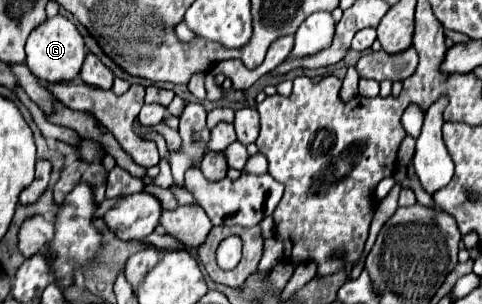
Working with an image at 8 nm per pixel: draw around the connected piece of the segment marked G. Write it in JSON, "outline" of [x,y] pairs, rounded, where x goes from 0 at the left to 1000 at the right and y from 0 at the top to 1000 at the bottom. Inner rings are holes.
{"outline":[[[112,53],[95,66],[91,79],[71,99],[54,138],[54,217],[62,237],[83,257],[95,276],[116,276],[116,270],[149,270],[174,211],[183,164],[174,151],[174,132],[158,86],[133,59],[133,53]]]}

